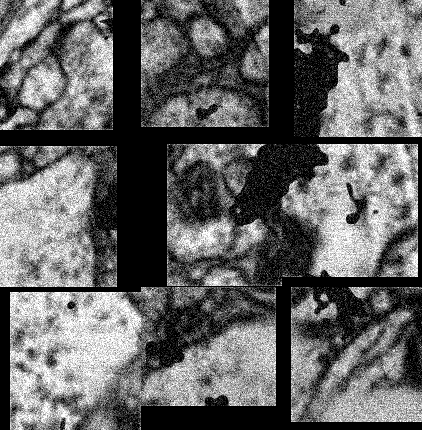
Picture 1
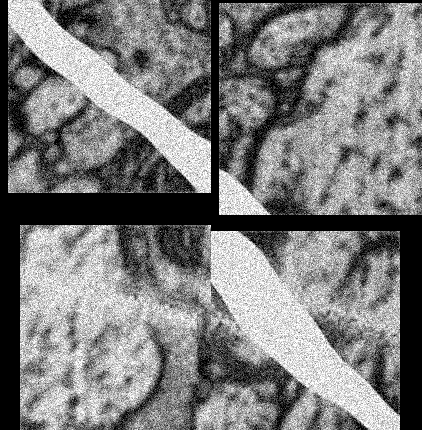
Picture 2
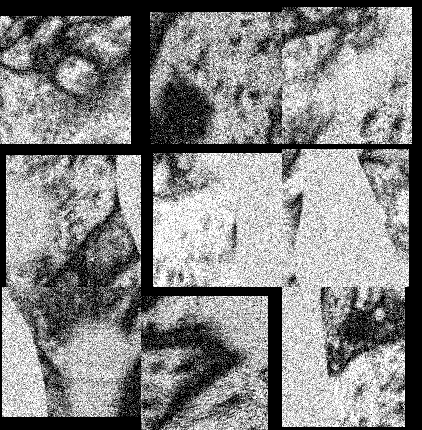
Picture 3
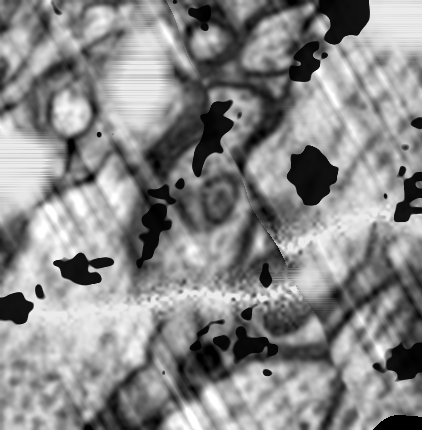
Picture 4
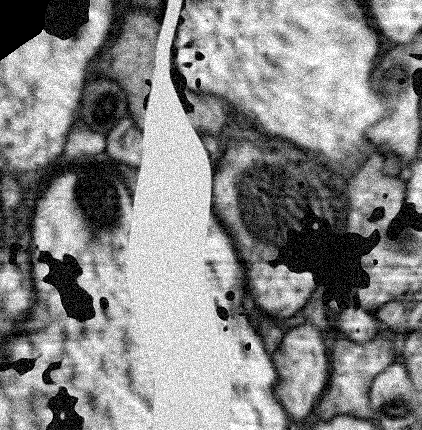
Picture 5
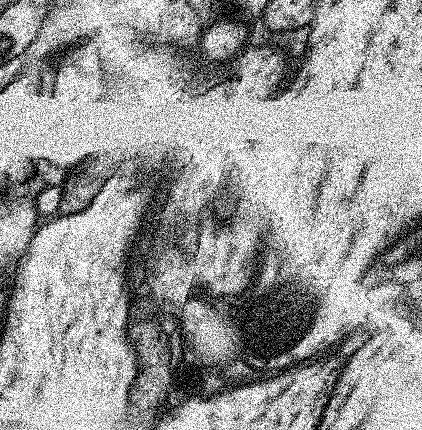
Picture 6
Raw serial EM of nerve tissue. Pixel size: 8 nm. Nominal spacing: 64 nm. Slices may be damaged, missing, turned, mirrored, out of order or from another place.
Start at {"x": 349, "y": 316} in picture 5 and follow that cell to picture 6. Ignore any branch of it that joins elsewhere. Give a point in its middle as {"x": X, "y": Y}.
{"x": 225, "y": 40}

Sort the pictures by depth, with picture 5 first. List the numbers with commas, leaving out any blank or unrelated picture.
5, 2, 3, 1, 4, 6

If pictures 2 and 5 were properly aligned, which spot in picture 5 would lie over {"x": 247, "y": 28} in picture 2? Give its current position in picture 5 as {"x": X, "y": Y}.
{"x": 337, "y": 352}

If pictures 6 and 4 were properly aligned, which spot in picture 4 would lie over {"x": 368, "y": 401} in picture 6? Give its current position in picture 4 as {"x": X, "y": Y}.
{"x": 358, "y": 386}

